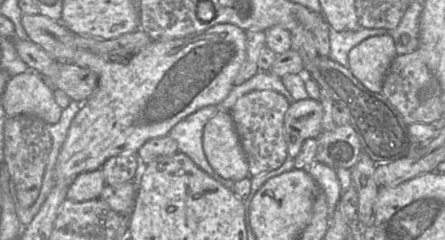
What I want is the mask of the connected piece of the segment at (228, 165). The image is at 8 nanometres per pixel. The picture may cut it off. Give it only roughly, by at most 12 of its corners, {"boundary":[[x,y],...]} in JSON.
{"boundary":[[229,112],[208,120],[202,145],[208,163],[236,182],[249,176]]}

